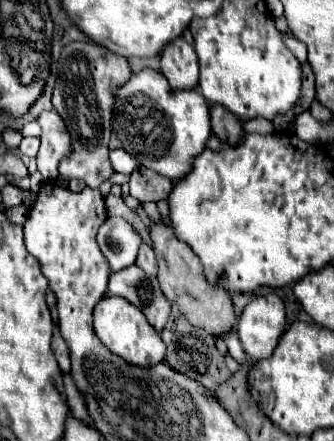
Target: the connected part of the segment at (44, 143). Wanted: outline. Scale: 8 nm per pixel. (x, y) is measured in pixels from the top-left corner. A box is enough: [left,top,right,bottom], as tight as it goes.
[37,111,71,181]

